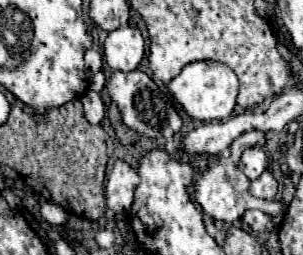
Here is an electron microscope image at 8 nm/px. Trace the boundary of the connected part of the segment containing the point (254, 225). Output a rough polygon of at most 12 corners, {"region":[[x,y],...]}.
{"region":[[245,211],[251,231],[275,231],[271,215]]}

